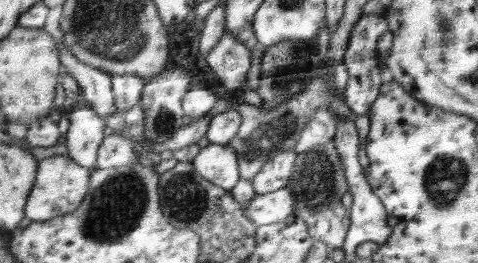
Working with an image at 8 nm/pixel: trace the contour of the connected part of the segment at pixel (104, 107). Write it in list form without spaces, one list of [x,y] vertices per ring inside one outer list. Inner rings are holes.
[[[63,40],[59,43],[64,71],[71,73],[79,81],[85,101],[89,102],[105,121],[109,115],[120,112],[113,87],[114,75],[81,61]]]

